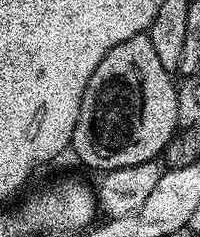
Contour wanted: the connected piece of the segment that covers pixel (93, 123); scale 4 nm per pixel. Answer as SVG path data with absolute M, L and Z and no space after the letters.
M147 34L130 37L130 41L122 41L122 45L114 45L106 57L94 69L94 77L86 85L86 93L82 97L82 109L78 113L78 125L74 125L74 137L71 150L88 167L97 173L120 169L123 166L136 166L142 162L150 162L163 156L164 148L171 141L181 126L178 117L178 83L173 72L158 61L158 53L154 45L150 45Z

